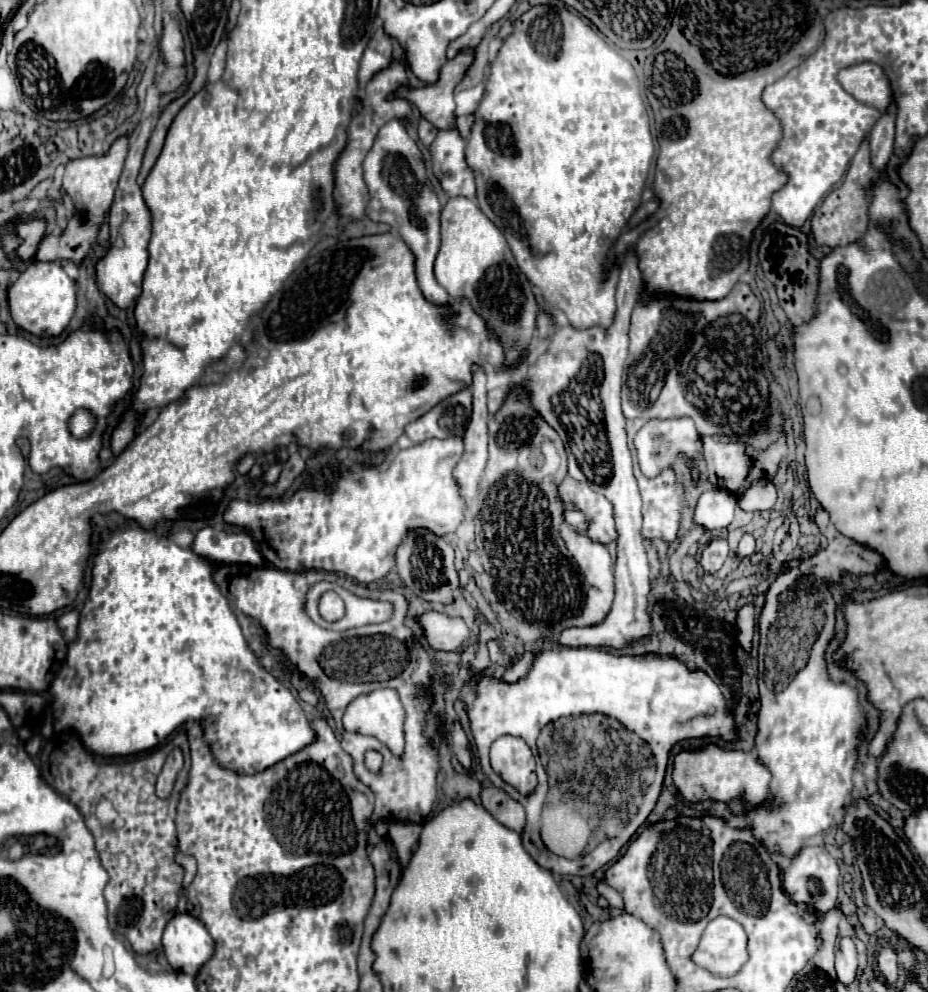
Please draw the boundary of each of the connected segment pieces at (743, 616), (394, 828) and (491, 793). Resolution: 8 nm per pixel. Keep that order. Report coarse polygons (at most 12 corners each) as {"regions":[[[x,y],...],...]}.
{"regions":[[[755,604],[737,612],[741,648],[749,654],[755,632]],[[389,824],[389,840],[405,868],[419,840],[419,824]],[[481,790],[481,802],[503,826],[523,832],[525,810],[503,790]]]}

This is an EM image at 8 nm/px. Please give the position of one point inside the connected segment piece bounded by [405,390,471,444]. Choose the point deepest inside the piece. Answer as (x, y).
(449, 418)

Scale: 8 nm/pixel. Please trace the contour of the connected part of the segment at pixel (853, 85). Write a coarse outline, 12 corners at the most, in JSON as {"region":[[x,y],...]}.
{"region":[[853,64],[837,80],[855,100],[885,112],[887,76],[877,64]]}

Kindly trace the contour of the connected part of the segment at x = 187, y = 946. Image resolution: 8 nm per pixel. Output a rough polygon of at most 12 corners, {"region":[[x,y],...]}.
{"region":[[191,914],[163,932],[173,970],[195,976],[213,956],[213,940]]}

